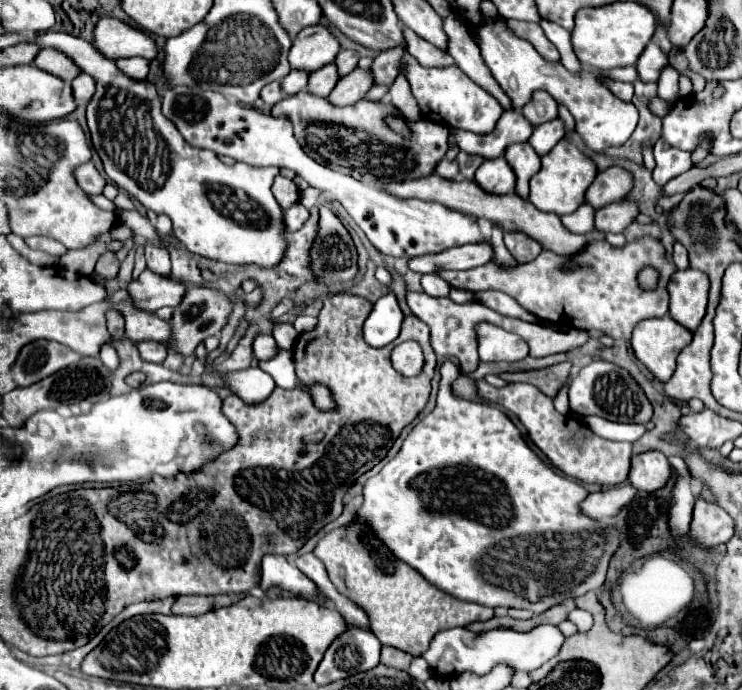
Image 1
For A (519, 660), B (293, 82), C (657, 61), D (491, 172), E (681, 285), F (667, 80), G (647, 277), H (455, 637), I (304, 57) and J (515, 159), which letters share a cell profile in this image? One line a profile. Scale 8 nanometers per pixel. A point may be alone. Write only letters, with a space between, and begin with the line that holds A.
A H
B
C
D
E
F
G
I
J

